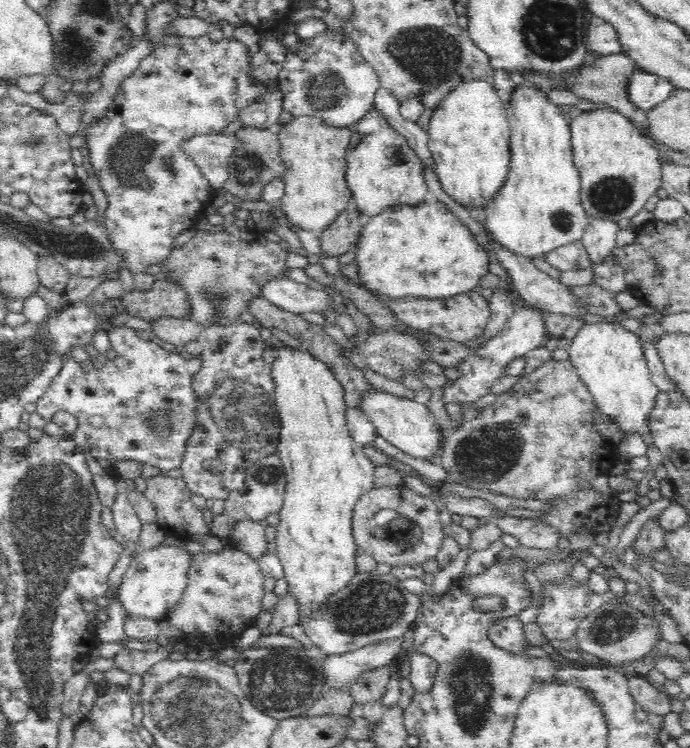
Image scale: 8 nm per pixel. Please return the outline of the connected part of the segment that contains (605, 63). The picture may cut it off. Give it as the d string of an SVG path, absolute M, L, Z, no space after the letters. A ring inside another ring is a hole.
M624 52L601 55L592 65L582 67L580 80L578 82L572 82L570 85L576 85L576 94L578 97L583 97L588 101L597 103L606 103L610 108L629 118L636 127L640 126L638 130L644 131L645 136L651 140L652 134L646 116L647 112L638 111L626 99L626 80L636 68L635 60Z

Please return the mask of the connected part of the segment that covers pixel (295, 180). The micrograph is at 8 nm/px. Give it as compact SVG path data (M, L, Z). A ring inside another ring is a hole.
M296 117L287 129L278 133L285 166L282 174L285 192L278 204L284 220L296 230L322 235L331 228L341 212L346 211L350 202L345 174L351 132L349 129L322 126L318 119Z

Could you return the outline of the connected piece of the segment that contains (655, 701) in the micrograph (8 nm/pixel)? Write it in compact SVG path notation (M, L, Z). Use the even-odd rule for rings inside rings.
M627 673L627 681L631 695L644 711L662 717L671 712L671 697L662 688L652 686L645 676Z

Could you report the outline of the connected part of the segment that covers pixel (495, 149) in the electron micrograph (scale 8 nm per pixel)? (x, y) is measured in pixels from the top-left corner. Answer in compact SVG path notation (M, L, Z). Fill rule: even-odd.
M484 81L463 84L450 92L442 106L434 111L429 122L428 148L433 160L433 170L441 182L442 190L472 214L482 217L486 208L505 187L511 163L511 128L506 107L494 85Z

